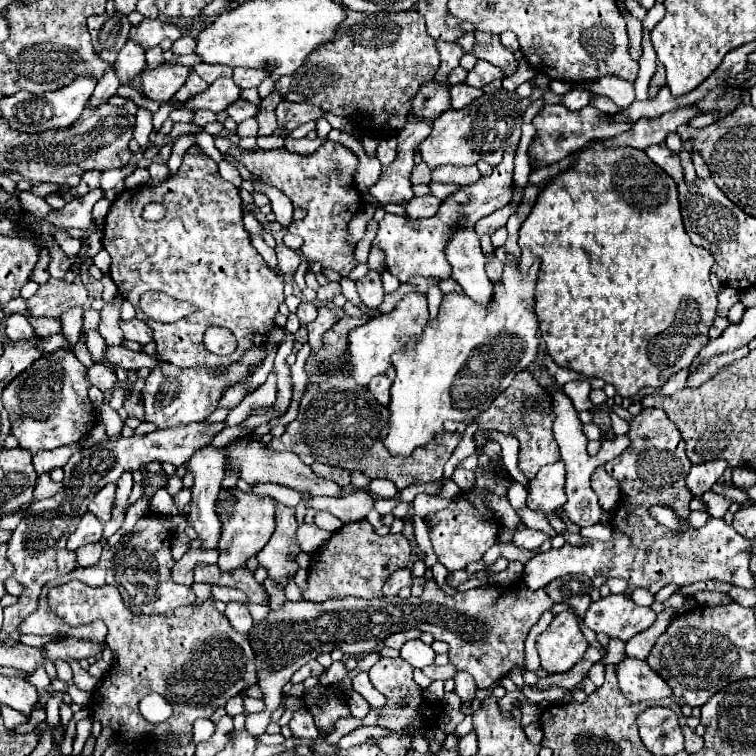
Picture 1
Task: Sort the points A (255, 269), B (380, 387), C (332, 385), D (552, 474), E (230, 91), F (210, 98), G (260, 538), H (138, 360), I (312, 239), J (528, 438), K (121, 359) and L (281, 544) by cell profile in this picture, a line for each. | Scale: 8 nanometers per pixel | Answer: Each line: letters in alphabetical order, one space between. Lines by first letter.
A
B
C
D
E F
G
H K
I
J
L

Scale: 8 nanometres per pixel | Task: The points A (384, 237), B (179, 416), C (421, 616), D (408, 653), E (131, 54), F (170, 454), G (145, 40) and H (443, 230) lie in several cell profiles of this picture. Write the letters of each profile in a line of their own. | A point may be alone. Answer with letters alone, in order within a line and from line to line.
A H
B
C
D
E
F
G

